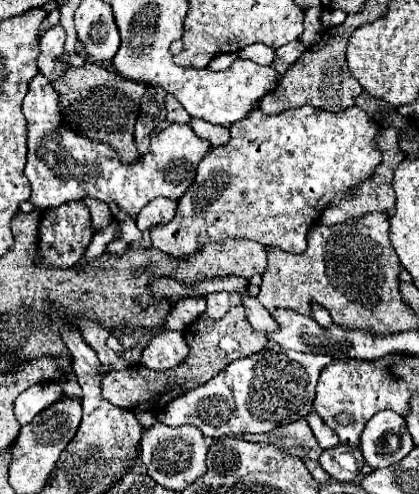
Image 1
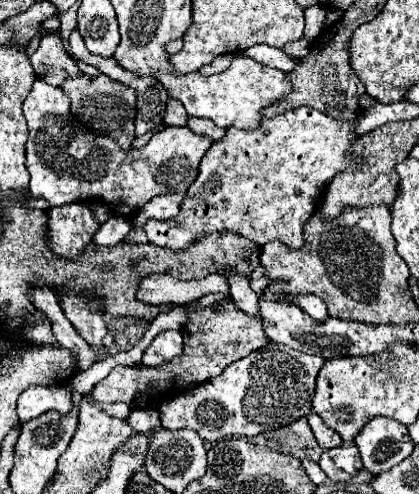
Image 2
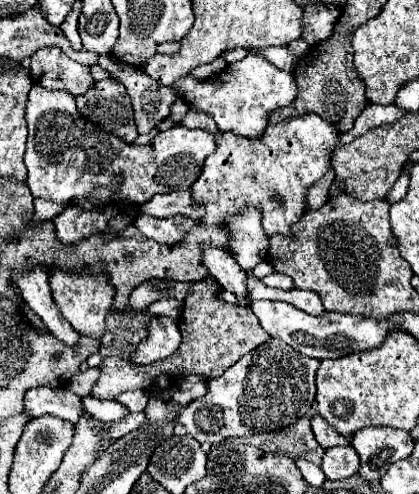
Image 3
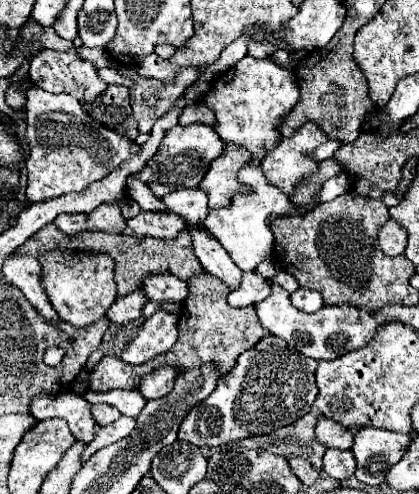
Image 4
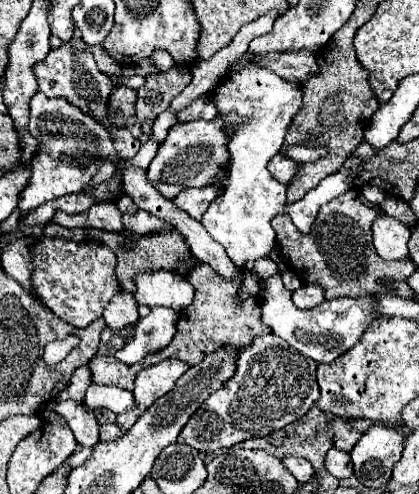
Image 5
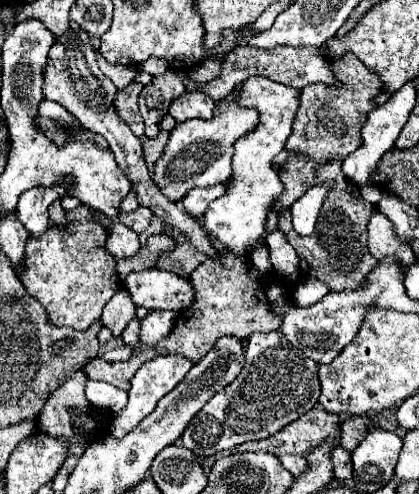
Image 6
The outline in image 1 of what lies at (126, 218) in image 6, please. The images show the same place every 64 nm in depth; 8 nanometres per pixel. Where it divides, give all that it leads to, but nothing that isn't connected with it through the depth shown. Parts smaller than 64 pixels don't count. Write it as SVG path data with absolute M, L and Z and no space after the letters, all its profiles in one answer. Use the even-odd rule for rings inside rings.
M314 106L292 108L276 116L254 110L246 120L230 126L228 144L206 152L194 184L178 202L176 216L168 224L150 228L152 246L184 258L208 242L246 238L302 254L308 228L318 222L322 210L370 178L380 164L374 142L378 130L370 114L358 106L340 114Z

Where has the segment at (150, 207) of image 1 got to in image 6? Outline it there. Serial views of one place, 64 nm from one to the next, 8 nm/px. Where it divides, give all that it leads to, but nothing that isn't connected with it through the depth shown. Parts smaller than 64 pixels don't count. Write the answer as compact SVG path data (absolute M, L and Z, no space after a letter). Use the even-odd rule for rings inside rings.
M216 184L216 186L206 186L206 188L194 188L192 192L188 192L188 196L180 202L192 216L200 218L204 216L204 212L208 210L208 204L220 196L224 196L224 192L228 190L228 184Z

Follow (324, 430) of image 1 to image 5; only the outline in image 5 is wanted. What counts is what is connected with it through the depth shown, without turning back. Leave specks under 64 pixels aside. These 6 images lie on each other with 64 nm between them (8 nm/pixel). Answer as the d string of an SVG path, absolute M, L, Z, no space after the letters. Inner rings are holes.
M332 420L332 430L334 430L334 446L344 450L344 452L350 452L354 448L354 444L360 440L360 436L364 434L360 428L354 426L354 420Z

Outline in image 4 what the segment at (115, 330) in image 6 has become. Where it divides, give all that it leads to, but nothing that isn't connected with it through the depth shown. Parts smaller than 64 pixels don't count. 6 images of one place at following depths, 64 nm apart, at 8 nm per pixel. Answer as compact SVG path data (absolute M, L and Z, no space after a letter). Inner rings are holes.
M136 290L124 298L116 298L116 302L108 308L106 316L112 324L126 324L130 320L136 320L142 316L142 306L146 304L144 292Z

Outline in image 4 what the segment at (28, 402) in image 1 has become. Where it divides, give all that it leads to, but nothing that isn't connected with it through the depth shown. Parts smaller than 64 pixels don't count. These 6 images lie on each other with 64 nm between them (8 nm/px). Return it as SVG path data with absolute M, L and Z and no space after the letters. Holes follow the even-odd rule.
M60 392L60 394L44 394L32 400L32 416L36 420L46 418L64 418L76 440L90 444L96 434L96 420L90 412L90 404L80 394Z

